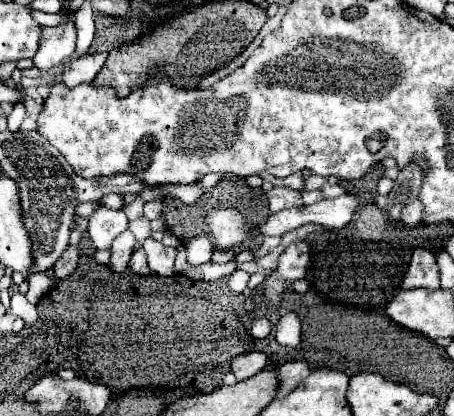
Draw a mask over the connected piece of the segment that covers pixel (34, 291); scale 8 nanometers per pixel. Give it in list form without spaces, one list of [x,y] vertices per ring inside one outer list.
[[[34,273],[28,277],[27,281],[29,289],[25,296],[31,304],[37,305],[50,290],[50,277],[46,273]]]

